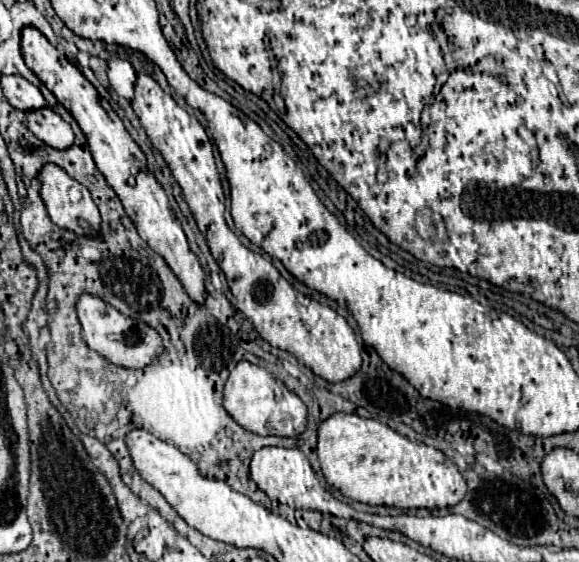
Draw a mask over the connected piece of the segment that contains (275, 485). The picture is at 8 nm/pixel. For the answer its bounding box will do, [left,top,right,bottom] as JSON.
[250,447,390,529]

